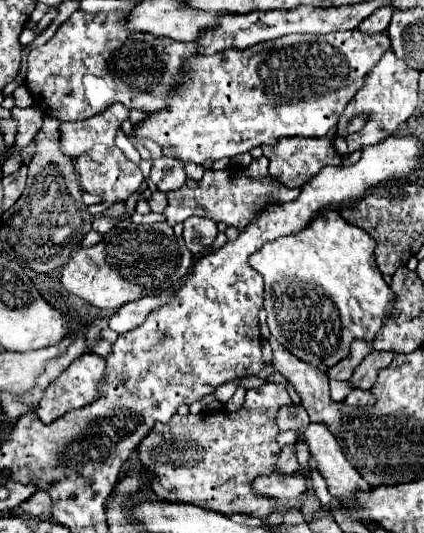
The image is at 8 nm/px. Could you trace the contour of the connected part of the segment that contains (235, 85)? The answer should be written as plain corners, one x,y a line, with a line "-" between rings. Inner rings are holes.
358,28
338,34
288,34
246,50
226,50
214,56
194,56
190,60
190,84
170,92
168,106
148,114
136,128
136,146
140,138
158,142
164,154
172,154
182,162
202,164
204,160
232,158
250,152
256,146
272,146
284,136
322,138
336,128
346,104
356,96
364,84
364,76
380,62
382,54
390,50
388,36
364,34

